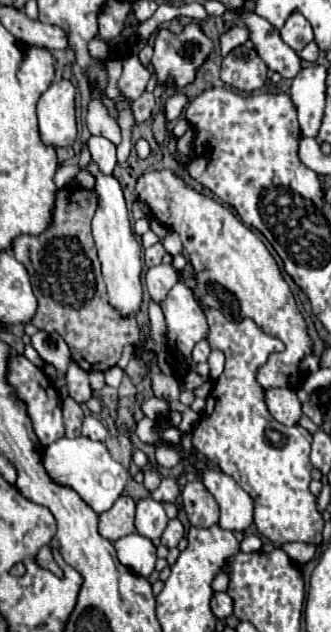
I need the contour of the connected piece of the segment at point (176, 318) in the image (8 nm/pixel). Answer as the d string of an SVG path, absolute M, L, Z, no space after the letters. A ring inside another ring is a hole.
M187 263L185 269L179 273L177 285L169 291L167 301L163 303L163 313L167 321L167 339L169 347L177 351L179 355L179 367L177 373L189 371L191 351L195 343L199 343L203 337L207 337L207 321L203 311L199 309L197 301L193 299L193 293L181 283L183 277L191 273L191 265Z

